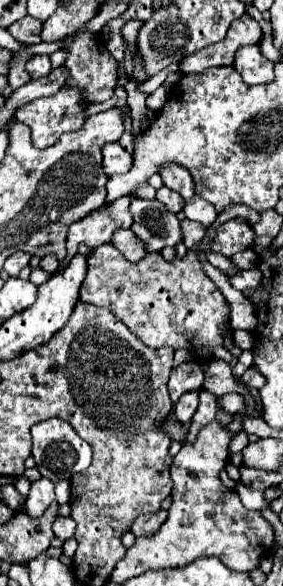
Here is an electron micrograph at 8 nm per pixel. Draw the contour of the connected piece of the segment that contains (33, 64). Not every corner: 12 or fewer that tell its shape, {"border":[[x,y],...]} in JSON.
{"border":[[34,55],[26,63],[32,79],[46,77],[50,67],[48,55]]}

